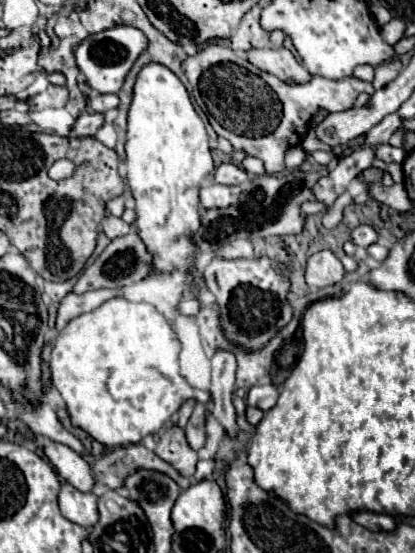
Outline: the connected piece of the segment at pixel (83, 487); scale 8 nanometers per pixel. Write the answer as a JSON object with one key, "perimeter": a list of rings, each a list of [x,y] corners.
{"perimeter":[[[47,442],[43,446],[43,452],[45,452],[45,456],[49,458],[55,472],[61,478],[65,478],[69,484],[73,484],[81,492],[91,492],[93,490],[93,486],[95,486],[93,470],[83,460],[81,454],[77,454],[69,446],[57,444],[57,442]]]}

